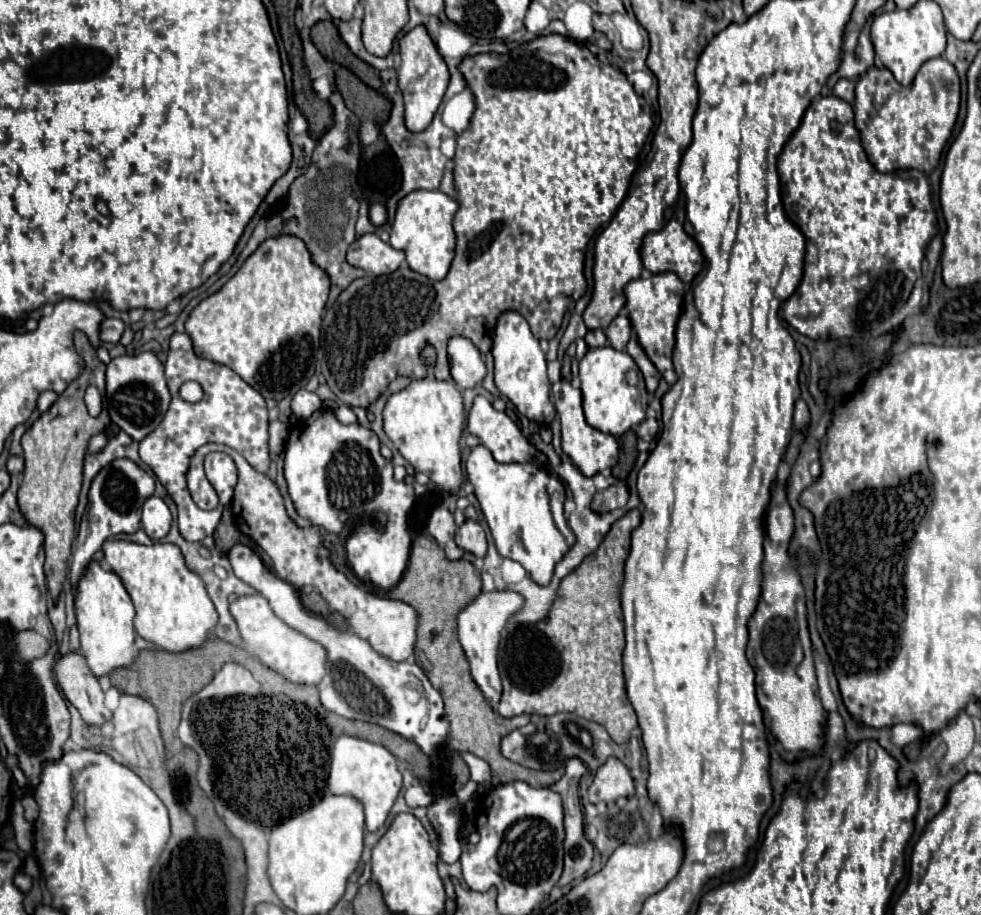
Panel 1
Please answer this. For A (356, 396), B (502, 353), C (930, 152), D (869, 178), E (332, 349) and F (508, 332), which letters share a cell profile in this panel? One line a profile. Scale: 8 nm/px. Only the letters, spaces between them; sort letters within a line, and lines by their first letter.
A E
B F
C
D

